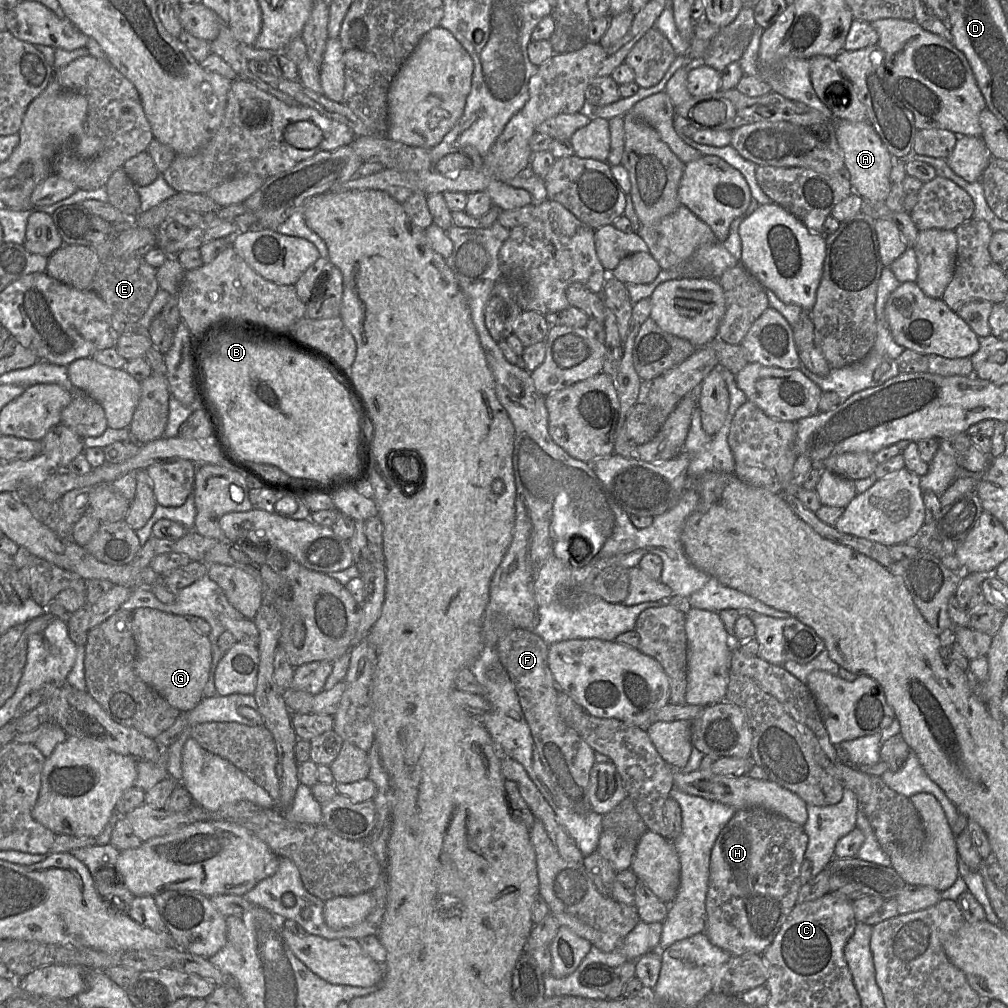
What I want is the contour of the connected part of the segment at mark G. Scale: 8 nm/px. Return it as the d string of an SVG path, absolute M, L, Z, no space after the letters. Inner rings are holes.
M152 608L134 609L131 629L137 646L137 676L182 713L195 708L203 698L212 665L208 635L200 633L185 616Z

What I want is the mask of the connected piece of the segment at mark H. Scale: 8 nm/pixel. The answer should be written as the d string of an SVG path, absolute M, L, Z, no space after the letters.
M744 808L736 812L721 830L711 852L704 933L713 945L731 956L763 954L797 905L802 886L800 868L807 844L804 828L782 815L762 808Z

